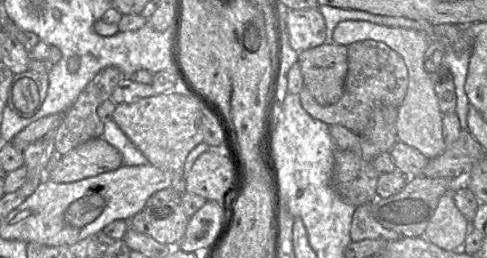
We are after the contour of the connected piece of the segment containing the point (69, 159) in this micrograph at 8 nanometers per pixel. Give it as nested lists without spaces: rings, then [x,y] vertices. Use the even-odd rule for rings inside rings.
[[[103,138],[90,139],[62,155],[45,179],[55,183],[71,183],[123,165],[121,153]]]

